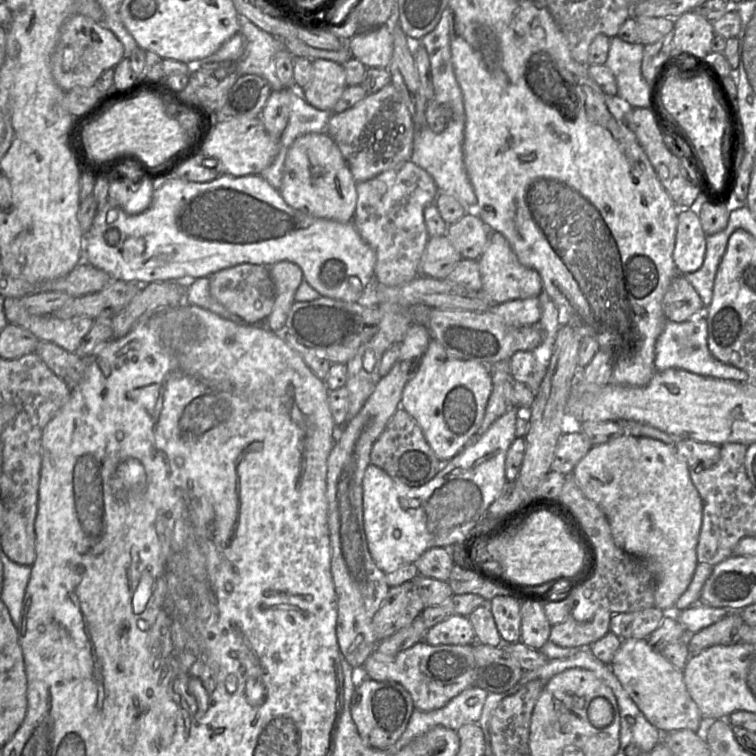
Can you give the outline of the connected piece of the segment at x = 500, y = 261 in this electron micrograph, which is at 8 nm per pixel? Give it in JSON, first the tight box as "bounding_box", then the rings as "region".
{"bounding_box":[478,233,543,304],"region":[[[490,233],[488,244],[478,258],[478,263],[482,280],[482,294],[491,304],[539,297],[543,291],[543,283],[539,273],[518,260],[509,242],[501,233]]]}

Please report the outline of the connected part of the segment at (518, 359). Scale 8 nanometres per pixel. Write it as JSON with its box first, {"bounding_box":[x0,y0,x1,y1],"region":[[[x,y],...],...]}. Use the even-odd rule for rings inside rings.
{"bounding_box":[509,351,548,395],"region":[[[518,351],[509,359],[509,363],[515,380],[528,386],[535,395],[548,367],[536,360],[533,351]]]}

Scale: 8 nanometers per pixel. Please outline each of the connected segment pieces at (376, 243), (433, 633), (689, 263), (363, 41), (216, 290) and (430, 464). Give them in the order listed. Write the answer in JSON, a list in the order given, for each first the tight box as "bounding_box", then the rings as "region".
[{"bounding_box":[353,161,439,286],"region":[[[408,161],[396,169],[382,172],[370,180],[357,183],[356,192],[357,192],[357,203],[353,217],[353,224],[357,229],[358,233],[360,234],[361,238],[374,250],[376,254],[376,264],[374,267],[374,280],[385,286],[400,286],[409,283],[417,276],[423,276],[419,274],[419,267],[420,267],[421,257],[423,255],[423,252],[425,250],[426,244],[429,239],[427,228],[424,222],[424,210],[428,205],[435,203],[436,197],[439,194],[439,190],[435,184],[435,181],[430,176],[430,174],[421,167],[414,164],[413,162]]]},{"bounding_box":[424,615,475,646],"region":[[[452,615],[427,630],[424,641],[432,646],[474,644],[475,633],[466,616]]]},{"bounding_box":[673,209,706,274],"region":[[[679,209],[673,260],[678,274],[698,270],[704,261],[706,235],[699,217],[690,209]]]},{"bounding_box":[347,25,393,69],"region":[[[383,25],[355,35],[347,42],[347,49],[367,68],[387,69],[393,52],[393,37]]]},{"bounding_box":[209,264,275,324],"region":[[[240,264],[213,274],[209,278],[211,296],[247,324],[259,324],[270,315],[275,302],[275,286],[269,268],[259,264]]]},{"bounding_box":[370,407,442,487],"region":[[[399,407],[375,441],[370,453],[370,463],[384,470],[394,480],[410,487],[429,482],[440,470],[442,462],[427,443],[417,422]]]}]

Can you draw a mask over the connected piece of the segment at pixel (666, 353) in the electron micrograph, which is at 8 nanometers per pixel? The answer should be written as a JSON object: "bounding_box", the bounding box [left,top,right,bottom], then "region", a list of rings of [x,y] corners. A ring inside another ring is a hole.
{"bounding_box":[655,310,751,381],"region":[[[706,310],[685,322],[666,321],[663,331],[655,346],[655,369],[664,371],[669,368],[682,369],[701,376],[714,377],[735,381],[751,380],[747,372],[737,367],[725,364],[716,359],[708,347],[708,323]]]}

